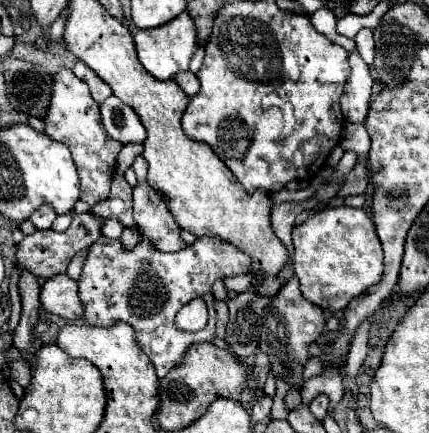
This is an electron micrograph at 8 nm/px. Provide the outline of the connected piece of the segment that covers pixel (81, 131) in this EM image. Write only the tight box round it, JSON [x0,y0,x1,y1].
[45,68,123,206]

